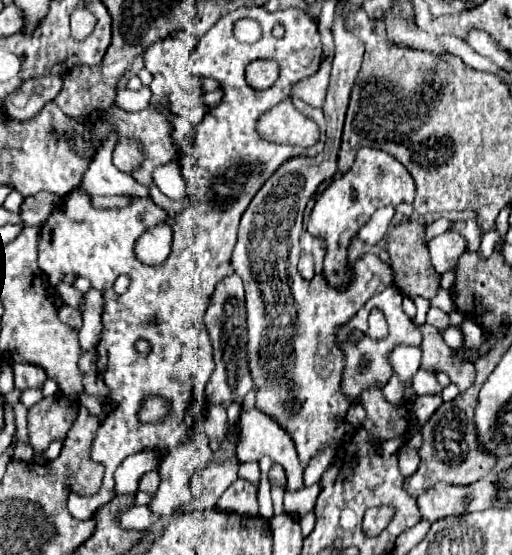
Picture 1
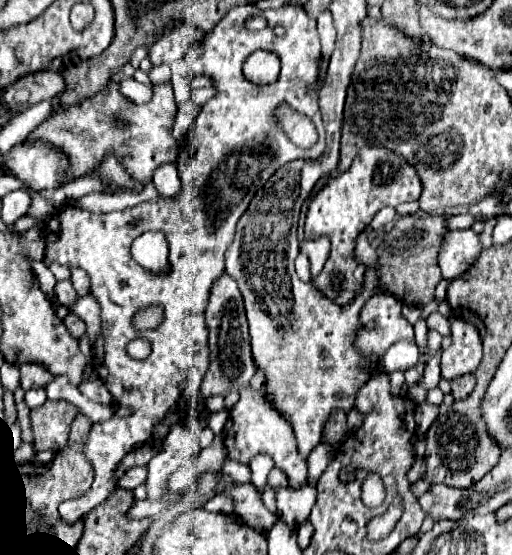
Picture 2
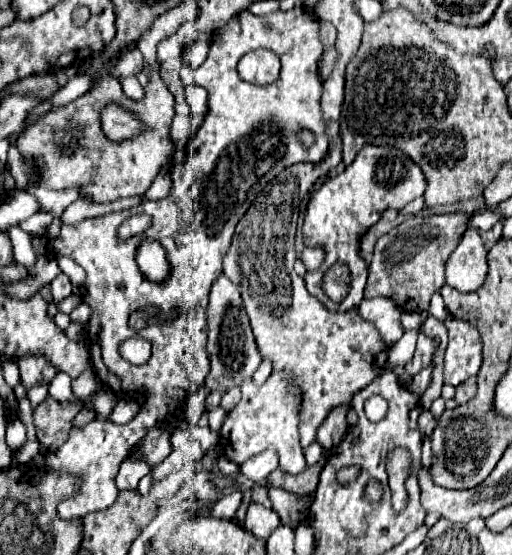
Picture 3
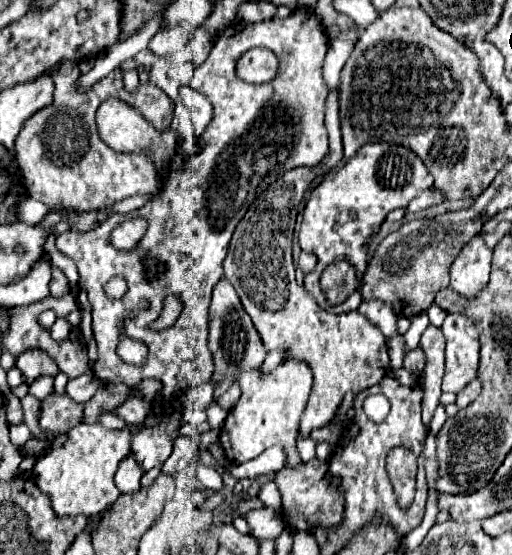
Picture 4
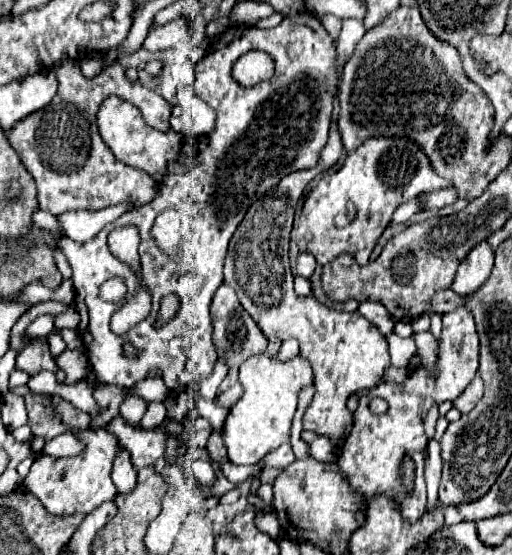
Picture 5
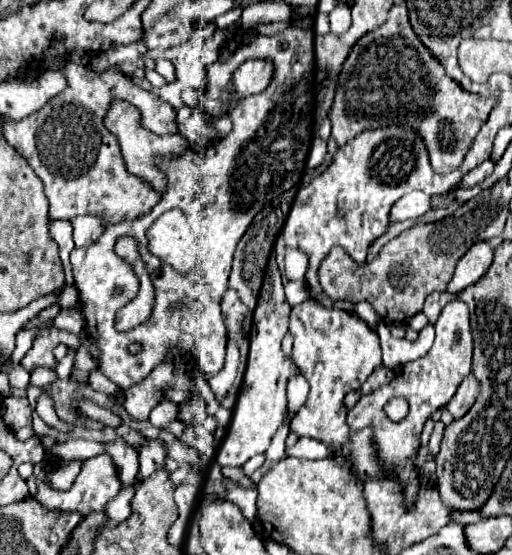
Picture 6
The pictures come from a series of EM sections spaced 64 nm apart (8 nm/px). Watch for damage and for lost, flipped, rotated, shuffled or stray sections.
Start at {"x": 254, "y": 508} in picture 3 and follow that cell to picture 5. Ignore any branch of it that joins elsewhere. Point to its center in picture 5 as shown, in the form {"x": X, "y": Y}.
{"x": 269, "y": 524}

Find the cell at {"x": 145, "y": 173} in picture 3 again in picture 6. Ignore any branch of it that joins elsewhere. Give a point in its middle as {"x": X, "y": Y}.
{"x": 83, "y": 172}

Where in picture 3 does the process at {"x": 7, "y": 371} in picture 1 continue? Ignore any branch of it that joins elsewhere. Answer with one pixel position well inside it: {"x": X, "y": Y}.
{"x": 11, "y": 372}

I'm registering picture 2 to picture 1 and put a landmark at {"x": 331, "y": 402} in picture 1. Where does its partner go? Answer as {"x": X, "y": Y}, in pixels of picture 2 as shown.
{"x": 333, "y": 404}

